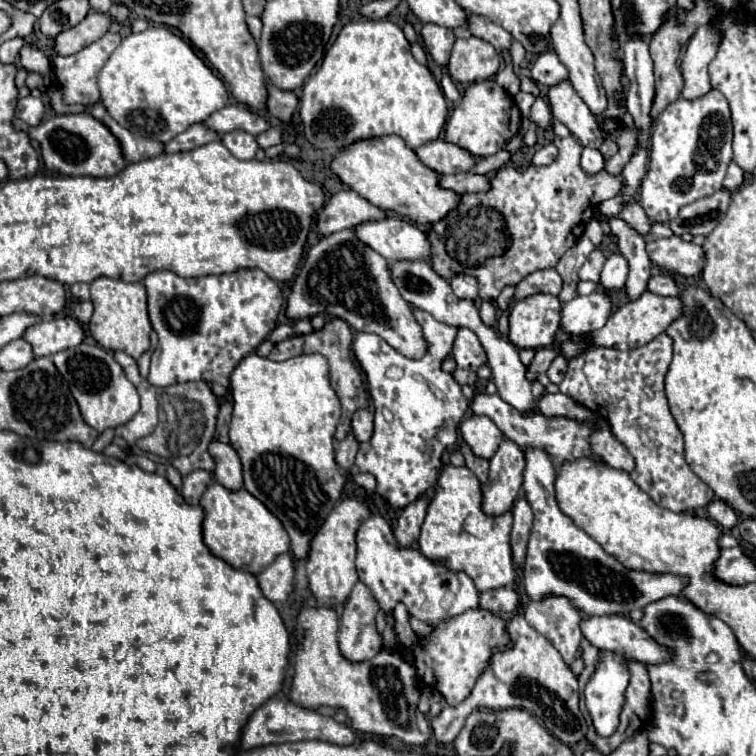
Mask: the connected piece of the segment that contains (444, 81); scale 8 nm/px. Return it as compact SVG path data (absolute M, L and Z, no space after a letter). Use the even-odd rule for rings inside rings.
M443 73L440 86L442 88L442 91L447 99L450 101L457 102L459 98L461 97L459 91L455 87L452 79L448 75L448 73Z

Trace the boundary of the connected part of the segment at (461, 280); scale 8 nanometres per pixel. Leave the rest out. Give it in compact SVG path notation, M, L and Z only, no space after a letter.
M460 273L460 275L454 275L450 279L450 285L452 285L452 291L460 299L478 299L478 281L476 281L476 277Z

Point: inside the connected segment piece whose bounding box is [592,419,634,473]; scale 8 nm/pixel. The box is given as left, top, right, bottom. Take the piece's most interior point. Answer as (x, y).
(604, 444)

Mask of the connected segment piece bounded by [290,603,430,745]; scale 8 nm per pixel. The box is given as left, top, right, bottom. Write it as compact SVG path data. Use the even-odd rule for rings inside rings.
M304 603L296 621L298 661L294 663L296 673L290 689L290 701L304 709L328 715L336 713L336 709L344 709L352 719L352 727L362 733L386 737L394 735L406 745L426 745L430 739L430 723L416 707L420 699L416 669L404 661L398 649L382 649L372 661L348 661L338 647L336 631L338 613L332 607Z

